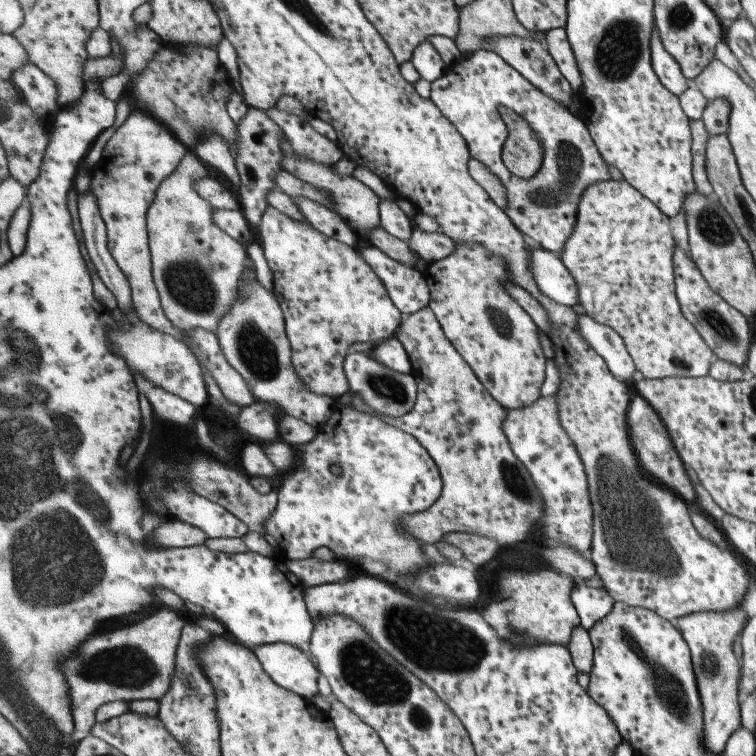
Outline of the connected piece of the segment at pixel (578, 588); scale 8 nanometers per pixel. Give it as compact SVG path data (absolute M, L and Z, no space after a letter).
M574 580L575 586L571 592L571 601L578 609L582 626L591 631L597 622L611 614L616 601L605 587L591 588L583 580Z

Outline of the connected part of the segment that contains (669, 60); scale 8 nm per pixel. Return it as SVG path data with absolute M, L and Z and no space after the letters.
M654 26L651 38L651 61L654 65L655 73L658 74L662 84L676 96L682 95L685 91L685 80L679 72L679 62L666 50L662 42L662 34L659 28Z

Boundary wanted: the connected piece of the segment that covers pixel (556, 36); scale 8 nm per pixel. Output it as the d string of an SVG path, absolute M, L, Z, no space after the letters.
M560 27L546 33L545 46L556 61L563 77L575 92L580 93L583 80L565 29Z

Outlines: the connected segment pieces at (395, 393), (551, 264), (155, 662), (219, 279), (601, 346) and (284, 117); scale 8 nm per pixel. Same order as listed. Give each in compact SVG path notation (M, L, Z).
M353 353L346 357L345 370L350 382L350 390L358 395L377 413L387 416L400 417L412 412L417 400L418 382L413 374L403 375L389 371L380 364L371 353Z
M533 244L530 272L544 296L562 306L577 306L578 285L559 255Z
M159 608L141 622L116 630L102 628L91 640L81 644L81 648L71 658L65 658L61 662L61 672L71 688L75 730L89 735L93 724L97 722L97 710L107 702L163 699L172 686L176 653L187 620L188 616L182 612Z
M189 150L179 169L159 186L154 204L149 208L146 222L152 253L152 274L165 315L182 330L195 328L217 332L220 321L233 309L240 294L240 281L249 259L246 245L239 243L214 224L215 208L196 191L197 179L209 177L209 168Z
M588 315L578 316L578 332L590 348L605 361L619 381L632 381L636 365L623 338L609 326L596 322Z
M276 107L265 109L264 112L283 130L298 155L327 165L339 164L345 157L337 142L321 135L309 120L302 120Z

